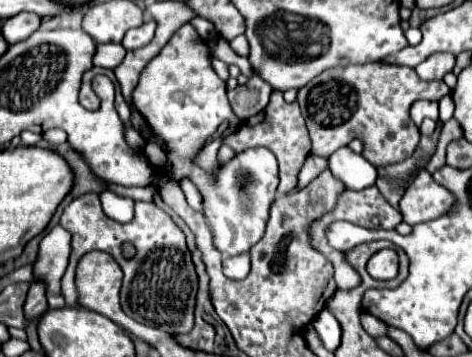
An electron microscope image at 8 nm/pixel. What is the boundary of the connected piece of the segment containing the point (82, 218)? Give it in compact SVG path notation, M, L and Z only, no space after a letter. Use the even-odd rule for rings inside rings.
M90 192L72 200L66 206L60 218L60 226L72 232L70 264L62 276L62 294L68 306L76 306L74 274L76 274L76 264L80 260L76 256L100 250L108 252L124 272L120 302L122 310L130 318L148 326L160 326L162 332L168 334L188 334L192 330L198 276L192 264L192 256L186 248L184 232L174 224L174 220L162 208L158 208L154 202L136 202L132 222L120 224L102 212L100 196ZM126 242L130 242L136 248L134 258L122 256L122 244Z

